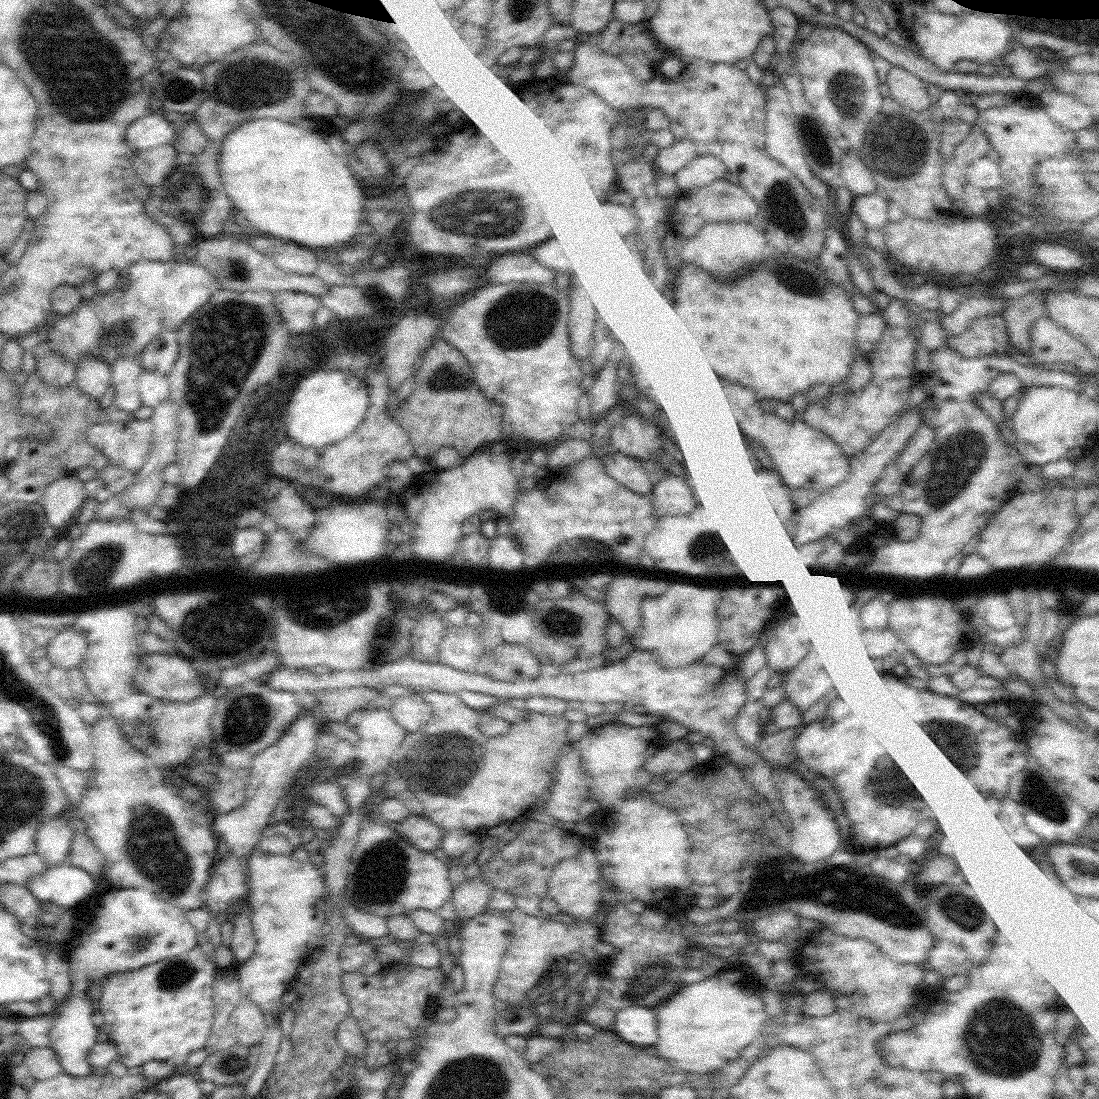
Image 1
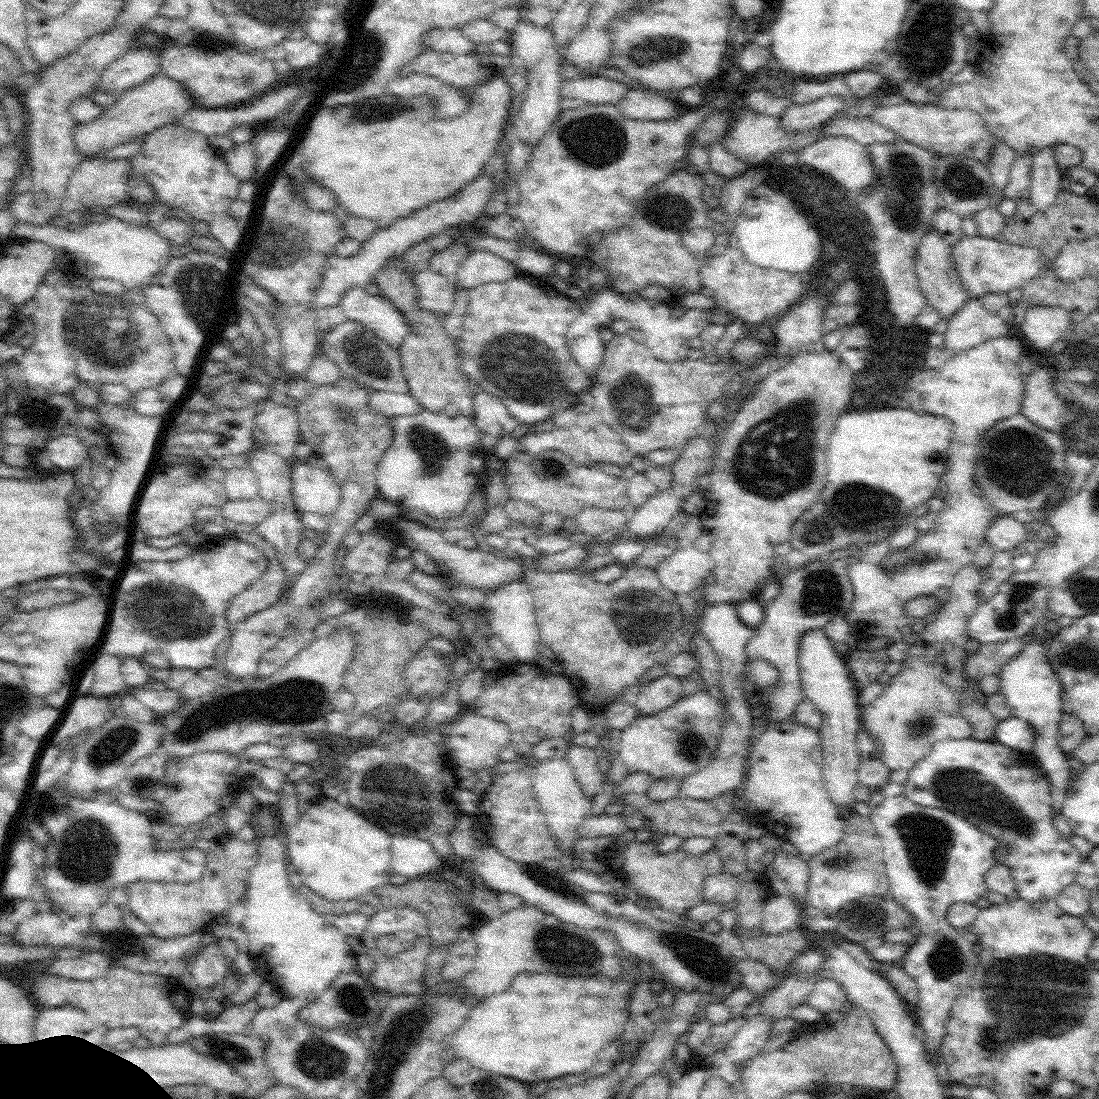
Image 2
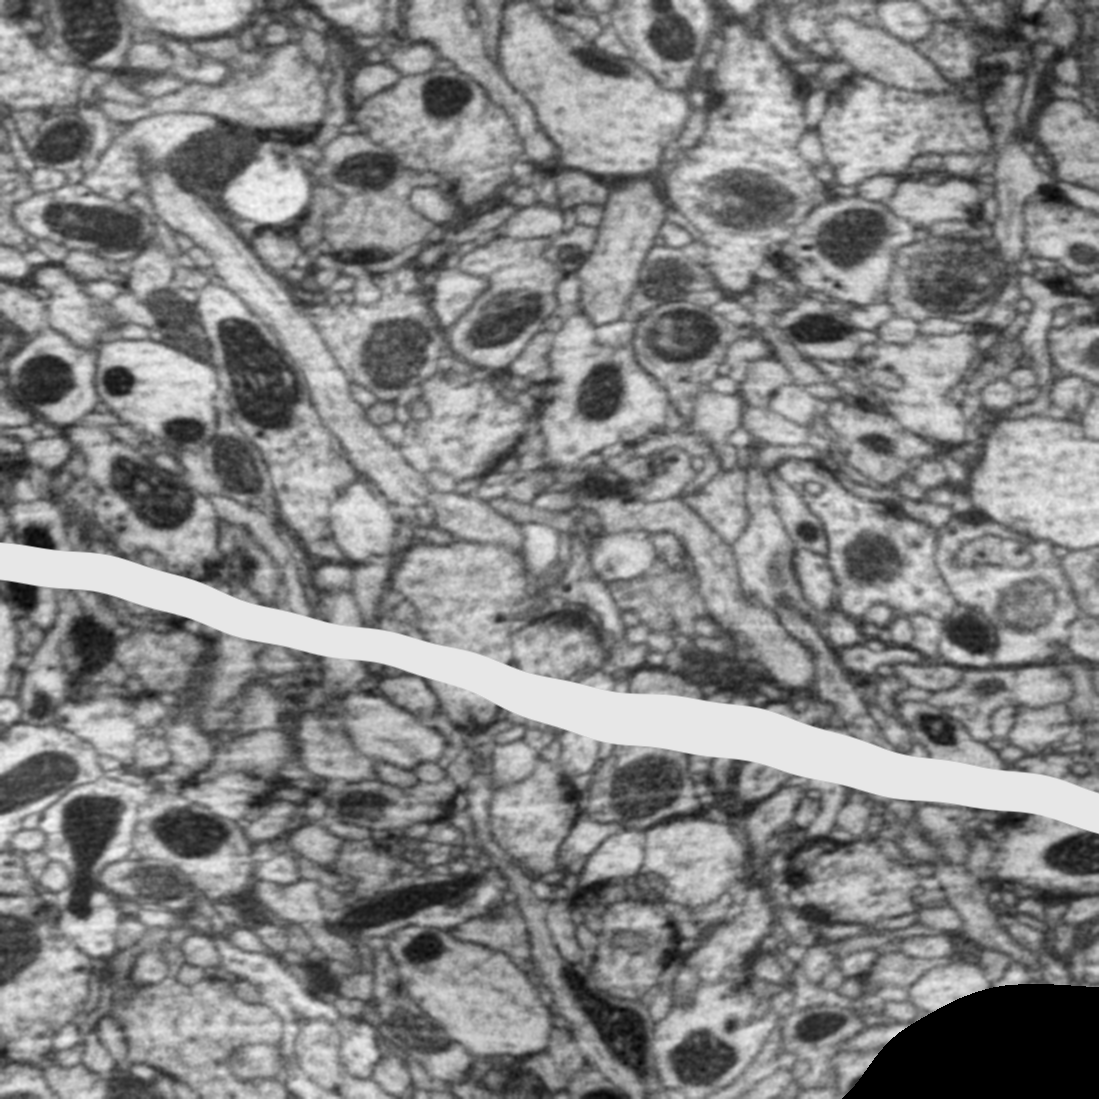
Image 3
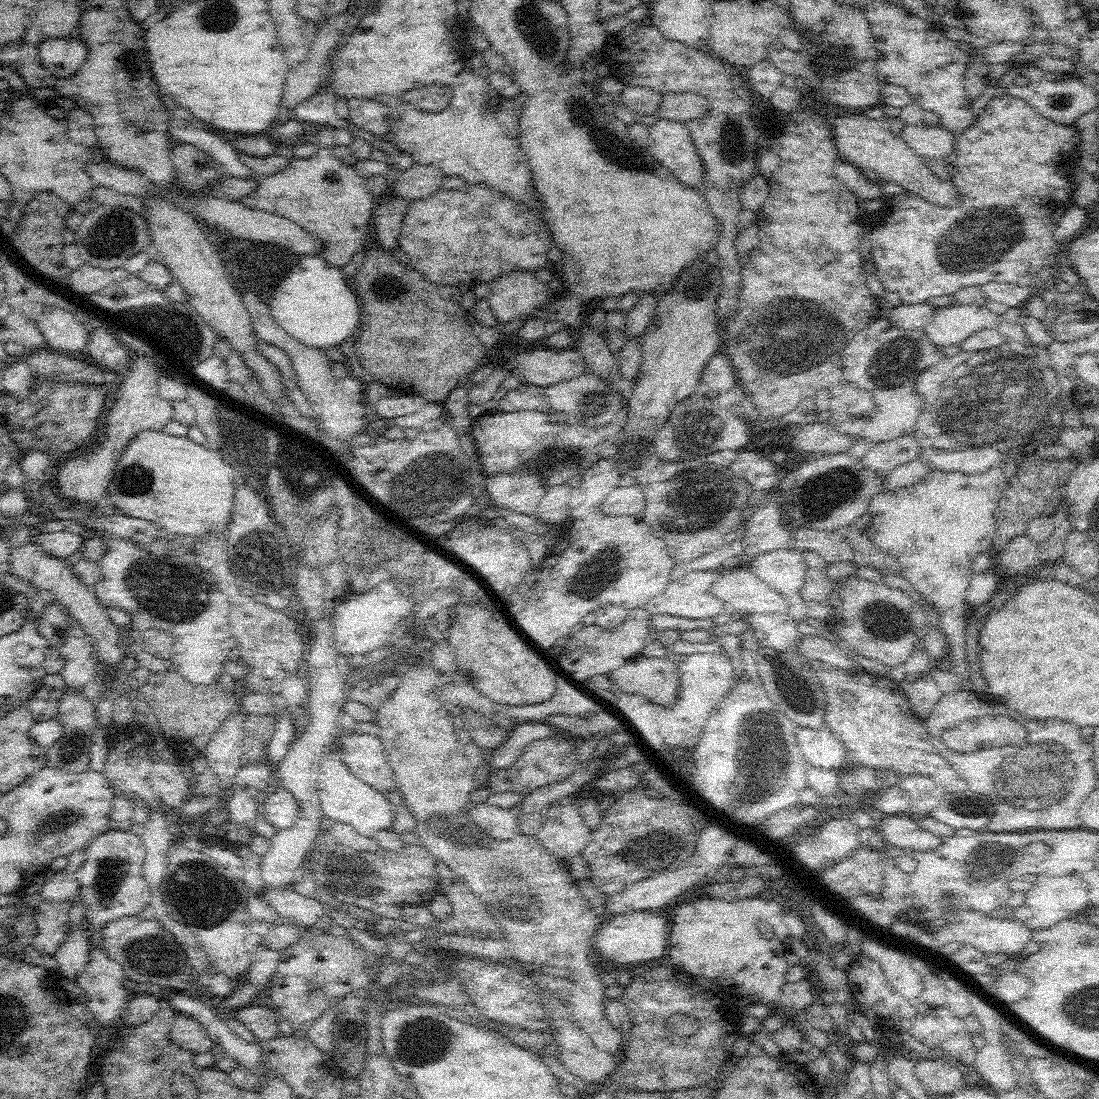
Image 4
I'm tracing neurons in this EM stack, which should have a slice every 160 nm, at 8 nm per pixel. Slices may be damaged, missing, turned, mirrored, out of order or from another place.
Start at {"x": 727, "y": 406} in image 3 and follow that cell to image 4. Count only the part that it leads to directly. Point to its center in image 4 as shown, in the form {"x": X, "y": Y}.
{"x": 690, "y": 597}

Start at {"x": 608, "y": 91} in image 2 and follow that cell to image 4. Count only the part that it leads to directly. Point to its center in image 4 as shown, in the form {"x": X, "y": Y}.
{"x": 420, "y": 182}

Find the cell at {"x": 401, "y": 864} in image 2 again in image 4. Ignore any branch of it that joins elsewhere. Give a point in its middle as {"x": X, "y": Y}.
{"x": 631, "y": 940}

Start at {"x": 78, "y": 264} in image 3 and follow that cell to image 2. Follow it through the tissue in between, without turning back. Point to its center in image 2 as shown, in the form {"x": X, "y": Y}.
{"x": 938, "y": 278}

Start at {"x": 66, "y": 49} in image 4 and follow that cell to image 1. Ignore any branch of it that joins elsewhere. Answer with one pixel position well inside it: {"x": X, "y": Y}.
{"x": 153, "y": 130}

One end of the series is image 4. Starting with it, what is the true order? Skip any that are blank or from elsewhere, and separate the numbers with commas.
4, 3, 2, 1

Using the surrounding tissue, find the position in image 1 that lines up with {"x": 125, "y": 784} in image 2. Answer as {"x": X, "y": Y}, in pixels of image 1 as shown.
{"x": 964, "y": 966}

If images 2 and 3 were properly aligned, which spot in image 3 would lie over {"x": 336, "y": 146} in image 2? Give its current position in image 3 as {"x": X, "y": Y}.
{"x": 674, "y": 111}

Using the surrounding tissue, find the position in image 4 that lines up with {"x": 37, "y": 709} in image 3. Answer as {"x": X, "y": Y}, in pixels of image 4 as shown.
{"x": 65, "y": 739}

